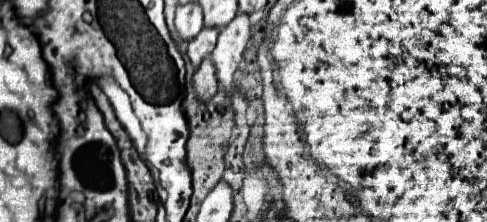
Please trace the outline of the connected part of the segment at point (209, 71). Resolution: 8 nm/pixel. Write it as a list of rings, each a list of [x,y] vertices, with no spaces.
[[[202,59],[200,67],[194,73],[194,89],[198,99],[212,99],[218,91],[216,87],[216,69],[212,67],[212,59]]]

